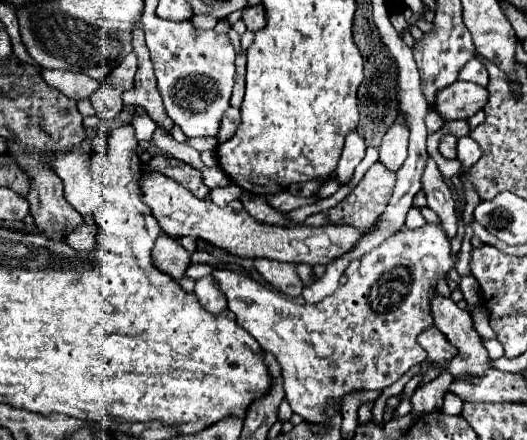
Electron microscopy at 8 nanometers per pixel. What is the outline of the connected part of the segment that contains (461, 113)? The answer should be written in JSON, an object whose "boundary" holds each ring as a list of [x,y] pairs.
{"boundary":[[[456,81],[442,89],[436,97],[436,111],[446,119],[470,119],[488,103],[486,87],[468,81]]]}

